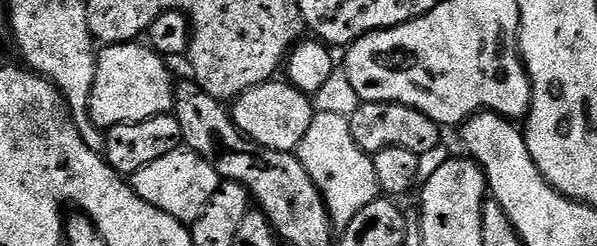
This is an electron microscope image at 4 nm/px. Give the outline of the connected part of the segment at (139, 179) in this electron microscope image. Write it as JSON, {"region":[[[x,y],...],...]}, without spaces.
{"region":[[[183,146],[131,175],[130,185],[147,203],[166,212],[167,215],[174,216],[180,222],[191,224],[204,210],[221,181],[212,163]]]}

